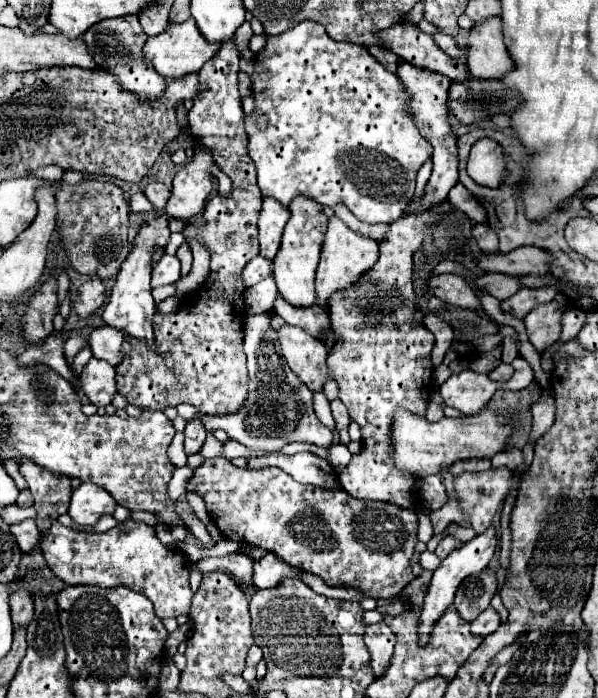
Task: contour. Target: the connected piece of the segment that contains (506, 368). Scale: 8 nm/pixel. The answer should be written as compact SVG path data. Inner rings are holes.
M500 363L492 372L488 373L488 377L492 381L508 381L514 375L514 369L512 365L506 365L506 363Z

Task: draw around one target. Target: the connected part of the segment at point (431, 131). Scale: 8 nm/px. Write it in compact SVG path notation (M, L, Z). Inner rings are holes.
M400 61L400 65L398 65L398 79L400 79L402 87L408 91L408 113L412 115L416 127L420 129L420 135L424 135L424 139L428 139L428 143L434 147L434 153L432 153L434 169L432 169L432 177L426 183L426 189L422 195L422 211L428 211L430 207L442 203L448 197L448 191L458 183L456 137L448 123L450 115L446 111L446 97L448 97L448 87L452 81L446 75L440 75L434 71L424 71L406 61Z

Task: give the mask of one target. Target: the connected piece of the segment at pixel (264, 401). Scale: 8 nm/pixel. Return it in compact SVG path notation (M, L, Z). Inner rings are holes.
M250 315L244 325L244 353L250 371L250 397L236 415L212 417L206 425L210 429L224 429L230 439L248 449L280 451L292 441L306 441L318 447L330 447L334 433L324 427L312 411L312 391L304 387L290 371L278 341L276 329L270 327L270 315Z

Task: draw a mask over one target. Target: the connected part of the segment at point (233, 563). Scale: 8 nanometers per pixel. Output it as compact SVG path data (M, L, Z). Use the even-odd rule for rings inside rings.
M230 553L226 557L206 557L196 563L198 571L230 571L242 585L252 585L252 559L244 553Z

